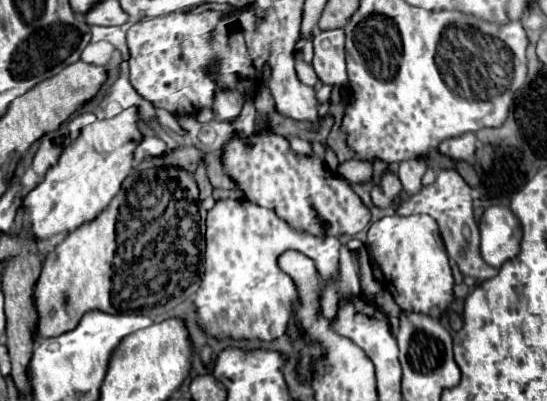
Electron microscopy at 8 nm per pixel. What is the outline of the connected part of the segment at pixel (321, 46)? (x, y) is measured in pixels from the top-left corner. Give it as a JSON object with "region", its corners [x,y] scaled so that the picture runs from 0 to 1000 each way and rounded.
{"region":[[[578,77],[570,167],[589,207],[636,217],[636,182],[629,157],[629,77]]]}

